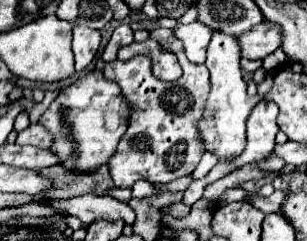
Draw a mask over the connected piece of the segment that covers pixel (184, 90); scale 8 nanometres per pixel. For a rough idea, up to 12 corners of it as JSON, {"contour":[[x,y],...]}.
{"contour":[[173,38],[183,78],[135,56],[103,68],[129,104],[109,174],[149,182],[149,164],[199,164],[195,118],[209,74]]}

